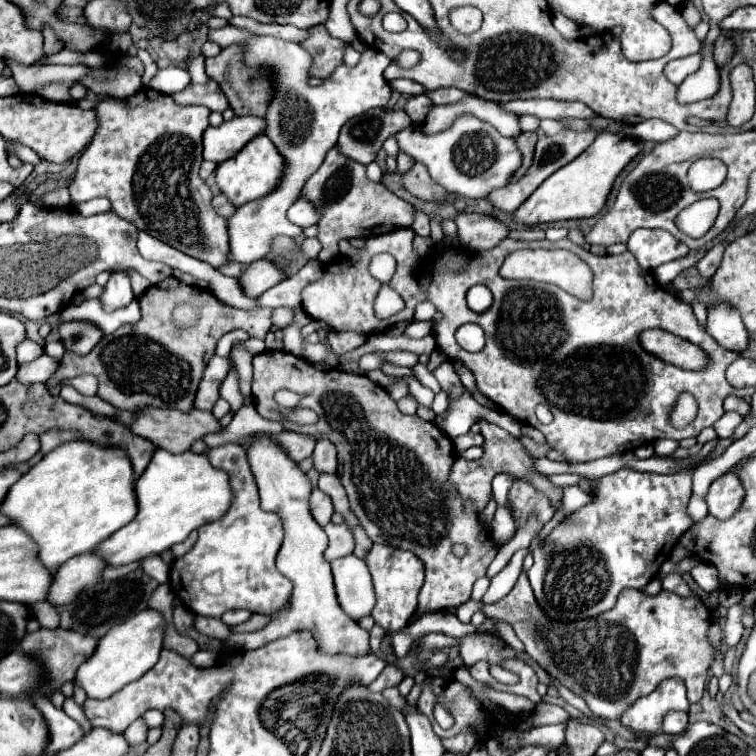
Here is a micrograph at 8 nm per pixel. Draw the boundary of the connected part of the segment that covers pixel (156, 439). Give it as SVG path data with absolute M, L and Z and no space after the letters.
M144 409L138 413L138 419L132 423L130 429L134 435L140 435L142 439L150 441L152 445L156 445L160 449L166 449L170 453L182 453L182 451L188 451L196 439L200 439L208 433L220 433L222 425L210 411L194 409L190 413L182 413L182 411L174 411L174 409Z

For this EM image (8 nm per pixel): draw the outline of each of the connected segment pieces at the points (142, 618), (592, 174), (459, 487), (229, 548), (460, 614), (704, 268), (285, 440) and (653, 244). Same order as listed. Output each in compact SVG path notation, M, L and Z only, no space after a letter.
M144 609L138 615L126 619L118 627L112 627L100 641L94 653L78 667L74 683L80 685L90 699L108 699L124 685L142 677L148 669L152 669L162 651L164 637L164 619L158 611Z
M600 133L596 141L574 161L552 173L516 211L514 221L518 225L540 225L540 223L554 223L566 219L584 219L594 217L602 211L606 197L612 189L614 179L618 173L628 165L632 157L636 157L642 149L642 143L620 137L618 133Z
M480 419L478 425L480 425L480 433L486 439L486 457L480 457L478 461L468 461L461 456L456 456L454 465L450 469L450 475L448 475L448 481L454 485L454 489L462 497L462 501L464 503L472 503L474 505L474 511L476 513L482 513L484 507L488 505L488 501L492 499L492 487L490 485L492 485L494 475L498 475L498 473L510 473L510 475L516 475L520 479L530 481L538 491L550 495L552 503L558 509L560 503L562 503L562 489L560 487L554 487L544 475L540 475L540 473L536 473L532 469L532 457L524 451L522 443L516 437L512 437L510 433L506 433L504 429L500 429L498 425L490 425L484 419Z
M234 443L206 449L210 463L230 475L232 503L216 521L198 529L196 545L172 563L170 587L174 595L196 615L220 617L232 609L276 613L292 593L292 583L276 569L274 557L282 545L282 521L276 513L260 509L258 487L248 465L246 449Z
M466 601L462 603L458 609L456 609L456 617L462 621L462 623L470 623L470 617L478 611L478 605L486 605L486 603L480 603L480 601Z
M714 245L714 247L706 253L706 257L704 257L702 261L698 261L696 269L698 269L698 275L700 275L702 279L710 279L710 277L714 275L716 267L718 267L718 253L716 253L716 245Z
M270 433L270 439L276 441L280 447L286 449L286 453L290 455L290 459L294 459L296 463L300 463L300 459L306 459L312 455L316 441L306 437L306 435L298 435L298 433Z
M642 229L642 231L634 231L634 235L630 235L628 251L636 257L636 261L642 269L656 269L662 263L688 255L690 249L668 231Z

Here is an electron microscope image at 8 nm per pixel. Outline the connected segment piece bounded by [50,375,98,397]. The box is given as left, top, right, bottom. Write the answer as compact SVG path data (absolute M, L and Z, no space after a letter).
M82 375L82 377L75 377L69 380L63 380L50 391L52 395L58 395L62 388L62 385L72 385L75 389L78 389L82 395L86 397L94 397L96 391L98 391L98 381L94 375Z

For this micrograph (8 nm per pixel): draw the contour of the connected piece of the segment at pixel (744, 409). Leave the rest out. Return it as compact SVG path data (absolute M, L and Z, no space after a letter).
M728 397L724 401L724 411L738 411L740 415L746 415L750 413L750 405L740 397Z

